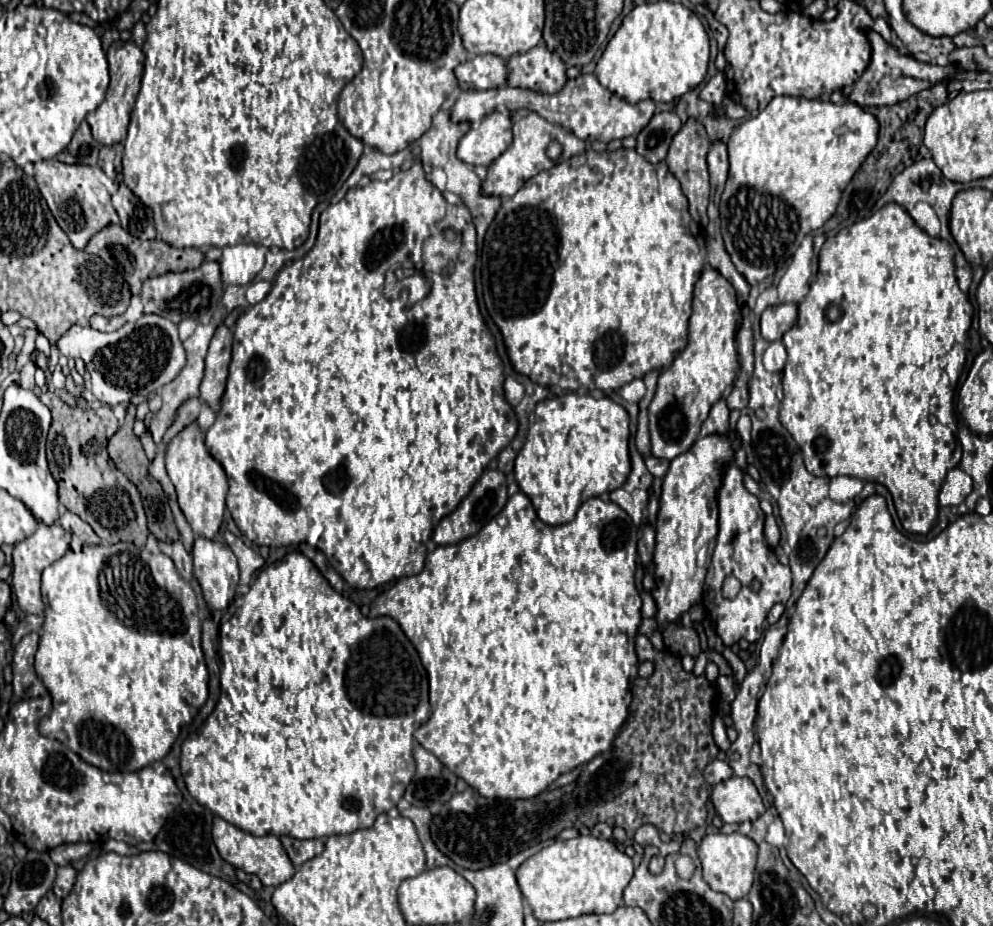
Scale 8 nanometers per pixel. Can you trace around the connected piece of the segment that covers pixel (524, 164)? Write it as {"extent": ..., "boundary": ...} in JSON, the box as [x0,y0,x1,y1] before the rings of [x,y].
{"extent":[482,113,586,201],"boundary":[[[528,113],[524,119],[514,123],[514,141],[492,165],[488,165],[488,175],[482,181],[482,195],[494,195],[494,197],[500,197],[504,201],[504,199],[512,197],[514,193],[518,193],[518,189],[530,177],[536,177],[540,171],[554,167],[556,161],[546,157],[546,147],[552,139],[560,141],[564,147],[562,161],[568,161],[570,157],[586,151],[586,143],[582,139],[578,139],[578,137],[574,137],[574,133],[562,129],[562,125],[554,125],[554,123],[546,121],[538,113]]]}

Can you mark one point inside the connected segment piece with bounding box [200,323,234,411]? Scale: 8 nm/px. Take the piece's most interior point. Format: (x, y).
(218, 358)

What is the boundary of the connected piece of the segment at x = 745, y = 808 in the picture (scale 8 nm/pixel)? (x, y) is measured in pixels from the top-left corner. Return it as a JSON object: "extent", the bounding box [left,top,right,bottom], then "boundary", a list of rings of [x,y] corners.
{"extent":[710,775,766,823],"boundary":[[[734,775],[718,783],[712,789],[710,800],[724,823],[756,821],[766,811],[762,797],[748,777]]]}

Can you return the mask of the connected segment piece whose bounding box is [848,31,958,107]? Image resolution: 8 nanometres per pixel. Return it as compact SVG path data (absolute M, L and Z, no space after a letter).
M868 33L868 39L872 43L872 61L868 65L868 69L864 71L864 75L854 83L852 93L848 95L850 103L856 103L860 107L884 107L884 105L896 105L912 95L916 95L922 89L928 89L930 85L936 85L940 81L944 81L944 77L950 71L958 71L956 65L946 65L946 67L938 67L932 63L922 63L914 57L904 57L898 55L894 51L894 47L886 45L886 41L878 35L878 33Z

